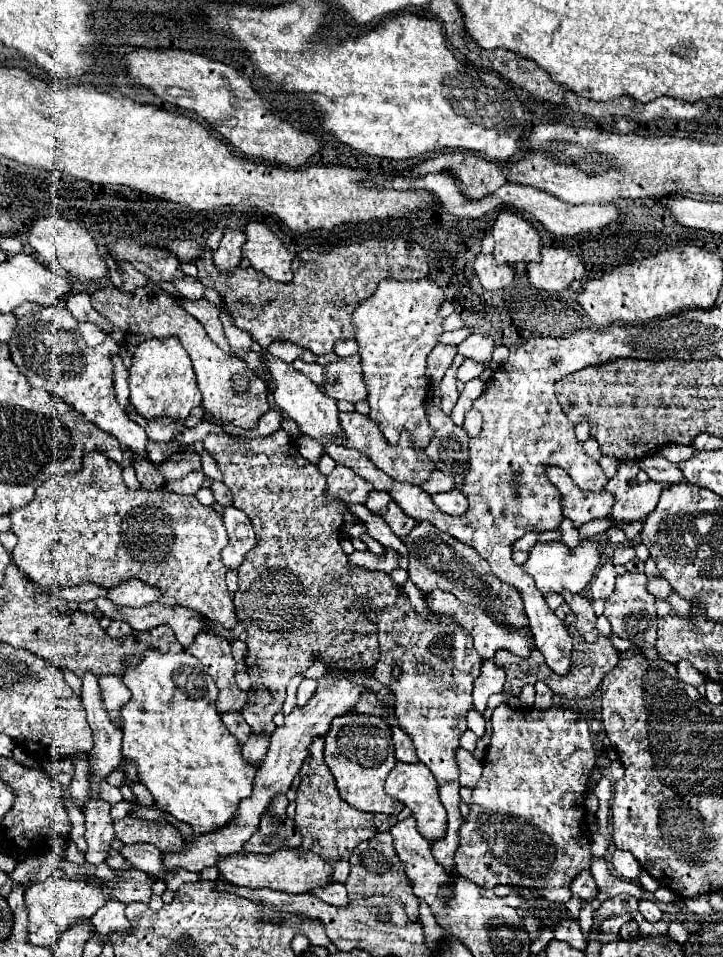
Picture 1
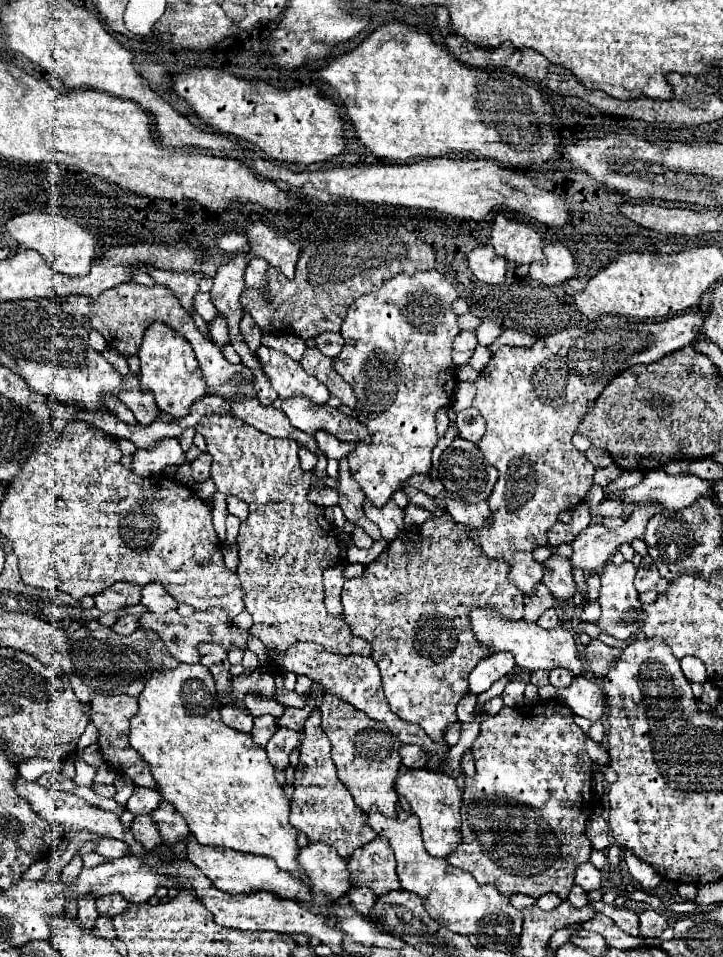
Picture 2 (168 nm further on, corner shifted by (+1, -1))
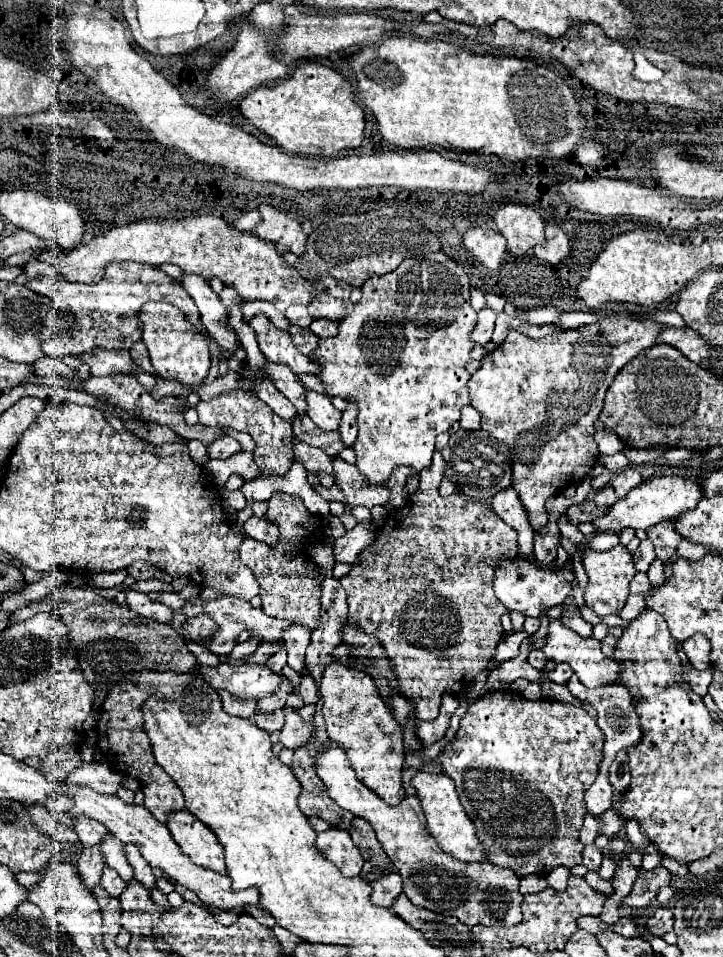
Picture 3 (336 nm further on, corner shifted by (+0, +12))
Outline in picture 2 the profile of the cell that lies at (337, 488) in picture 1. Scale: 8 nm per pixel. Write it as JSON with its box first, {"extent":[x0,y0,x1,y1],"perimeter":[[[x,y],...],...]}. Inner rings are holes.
{"extent":[336,270,460,508],"perimeter":[[[428,270],[428,272],[416,272],[414,276],[406,276],[406,274],[396,274],[394,278],[386,280],[382,284],[380,290],[376,292],[370,292],[370,294],[364,294],[362,298],[358,298],[354,302],[354,306],[350,306],[348,310],[348,316],[346,316],[346,322],[342,324],[342,330],[340,334],[344,336],[344,348],[340,352],[340,356],[336,358],[336,370],[338,374],[342,374],[342,378],[346,382],[350,382],[350,386],[356,390],[356,398],[358,398],[358,404],[356,404],[356,412],[358,412],[358,420],[366,424],[366,428],[370,430],[370,436],[374,436],[370,442],[358,442],[356,444],[356,450],[348,456],[348,464],[350,464],[350,474],[352,478],[360,484],[362,492],[366,494],[366,498],[382,508],[390,496],[398,490],[398,486],[402,482],[406,482],[410,476],[414,474],[428,474],[430,468],[432,468],[432,460],[430,460],[430,454],[438,442],[438,436],[436,436],[436,424],[434,424],[434,416],[436,412],[442,408],[442,406],[448,406],[450,404],[450,398],[454,394],[454,388],[456,388],[456,378],[454,378],[454,362],[450,358],[450,350],[452,350],[452,342],[456,338],[456,334],[460,332],[458,328],[458,322],[456,322],[456,314],[452,312],[452,302],[458,298],[456,290],[450,286],[450,282],[436,270]]]}

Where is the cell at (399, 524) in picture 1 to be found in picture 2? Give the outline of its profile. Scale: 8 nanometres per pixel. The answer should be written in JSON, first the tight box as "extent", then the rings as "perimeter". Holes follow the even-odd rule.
{"extent":[364,500,404,540],"perimeter":[[[392,500],[382,508],[376,508],[374,504],[364,502],[364,512],[374,524],[380,526],[382,536],[386,540],[394,540],[404,528],[404,510],[396,506]]]}

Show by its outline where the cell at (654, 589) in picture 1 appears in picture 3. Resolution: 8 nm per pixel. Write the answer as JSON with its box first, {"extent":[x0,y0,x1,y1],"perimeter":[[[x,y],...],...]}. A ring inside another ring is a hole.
{"extent":[633,539,655,573],"perimeter":[[[649,539],[641,541],[641,545],[637,547],[637,551],[633,553],[633,561],[635,561],[635,569],[641,573],[647,573],[647,569],[651,567],[651,563],[655,561],[655,549],[651,545]]]}

